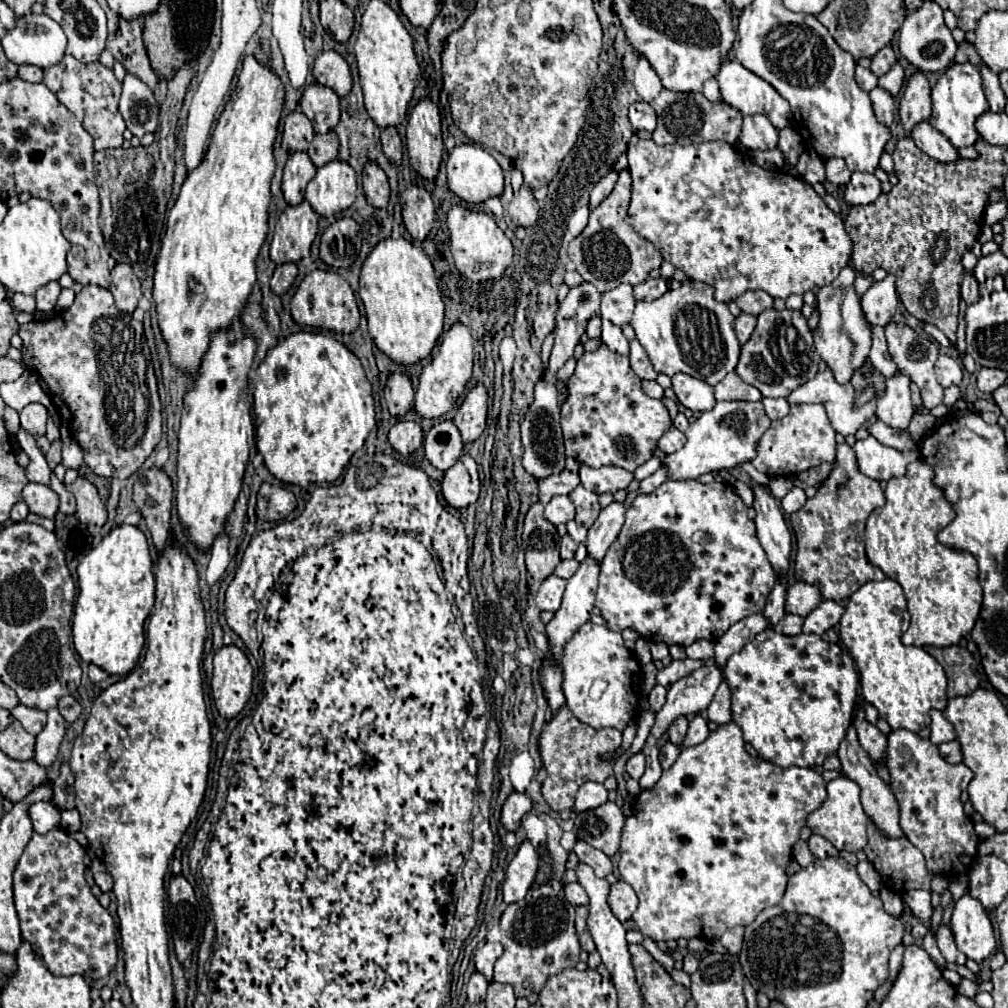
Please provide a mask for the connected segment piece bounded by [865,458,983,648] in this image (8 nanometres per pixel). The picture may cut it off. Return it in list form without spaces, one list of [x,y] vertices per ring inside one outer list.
[[[919,458],[917,462],[911,462],[907,466],[907,474],[903,478],[891,478],[887,482],[885,504],[881,508],[875,508],[867,518],[865,550],[873,566],[881,568],[887,578],[897,580],[903,586],[903,592],[907,598],[907,610],[911,614],[911,626],[903,634],[903,644],[945,648],[945,646],[957,644],[973,630],[973,624],[979,616],[983,590],[977,578],[979,568],[975,558],[969,552],[959,552],[937,542],[937,532],[943,530],[955,518],[955,512],[945,500],[943,492],[931,480],[933,480],[931,466]]]

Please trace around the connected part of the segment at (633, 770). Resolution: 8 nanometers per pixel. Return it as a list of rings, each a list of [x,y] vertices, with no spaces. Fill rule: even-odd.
[[[639,752],[639,754],[633,754],[629,760],[627,760],[627,774],[631,776],[631,778],[635,778],[635,780],[639,780],[641,776],[643,776],[643,772],[645,772],[645,754],[643,752]]]

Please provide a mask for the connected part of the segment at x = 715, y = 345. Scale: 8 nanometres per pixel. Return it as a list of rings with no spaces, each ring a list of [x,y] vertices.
[[[683,282],[653,302],[637,302],[631,318],[637,340],[647,350],[653,368],[673,376],[685,372],[707,384],[719,384],[735,370],[739,360],[739,342],[733,330],[735,316],[727,304],[713,300],[713,288],[703,282]]]

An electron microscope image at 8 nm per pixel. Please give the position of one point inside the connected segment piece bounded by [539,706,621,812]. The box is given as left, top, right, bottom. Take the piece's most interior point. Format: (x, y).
(570, 750)

